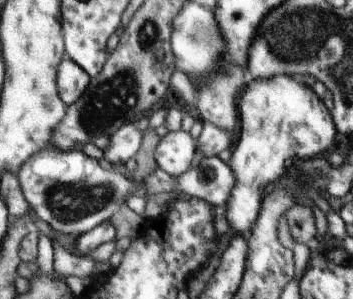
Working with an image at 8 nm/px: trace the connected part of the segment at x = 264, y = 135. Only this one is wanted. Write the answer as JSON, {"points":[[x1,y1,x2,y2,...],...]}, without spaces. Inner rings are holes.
{"points":[[288,74,250,79,244,85,238,99,240,135,227,165,235,177,235,184,221,207,233,235,246,237,250,234,261,209,263,189,268,184,290,172,288,167,294,167,301,162,300,159,324,156,334,147,337,132,334,119,324,102,309,87]]}

